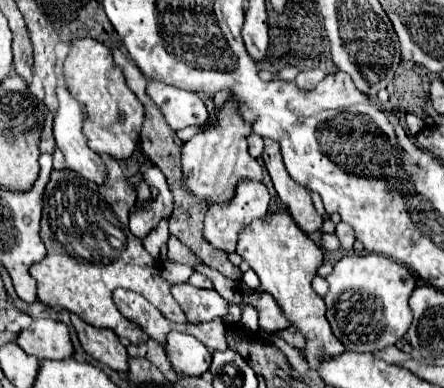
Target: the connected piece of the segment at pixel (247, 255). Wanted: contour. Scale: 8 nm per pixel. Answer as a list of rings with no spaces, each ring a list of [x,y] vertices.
[[[275,211],[271,221],[253,221],[241,231],[237,253],[251,265],[261,281],[261,289],[277,301],[285,319],[301,331],[305,337],[303,353],[311,369],[319,369],[321,361],[345,353],[341,341],[333,335],[329,321],[325,319],[325,301],[311,289],[311,279],[315,277],[317,267],[323,263],[323,251],[315,245],[299,227],[291,221],[291,215],[285,211]]]

